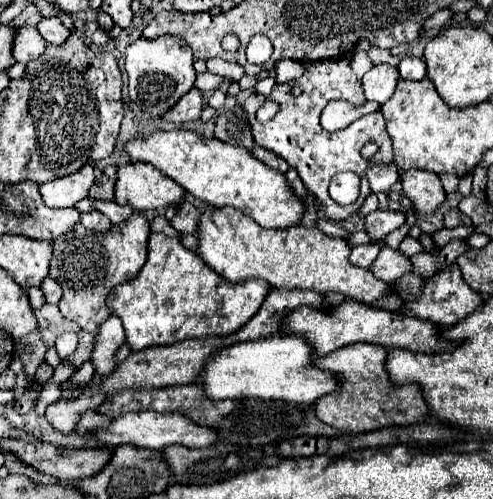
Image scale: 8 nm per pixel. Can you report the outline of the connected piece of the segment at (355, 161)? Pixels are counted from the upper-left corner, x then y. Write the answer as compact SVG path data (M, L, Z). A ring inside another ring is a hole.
M346 57L324 59L324 63L306 63L302 77L298 77L290 83L278 83L268 97L264 97L260 93L254 93L242 103L242 107L248 115L248 123L250 123L250 129L252 129L252 135L254 135L254 143L268 149L268 151L274 151L278 157L286 159L286 163L298 171L298 175L304 181L306 189L312 195L316 195L316 199L322 203L322 211L326 213L326 217L340 223L340 221L348 219L350 215L354 215L362 207L364 199L370 195L370 185L364 179L366 167L370 163L390 163L394 159L394 155L392 155L392 141L390 141L390 135L386 131L386 123L384 123L384 117L382 117L380 111L360 117L358 121L354 121L352 125L348 125L342 131L336 131L336 133L324 131L322 125L320 125L320 113L328 105L328 101L332 101L332 99L344 99L352 105L364 105L366 103L362 85L356 79L356 75L354 75L354 71L352 71ZM294 85L302 87L300 97L290 95L290 89ZM266 99L272 99L272 101L280 103L280 111L276 113L276 117L272 121L262 125L256 119L256 111L258 111L258 107L264 105ZM370 141L378 145L378 153L372 159L364 159L360 151ZM340 171L352 171L352 173L360 175L360 179L362 179L360 197L352 205L338 205L328 195L330 179Z

